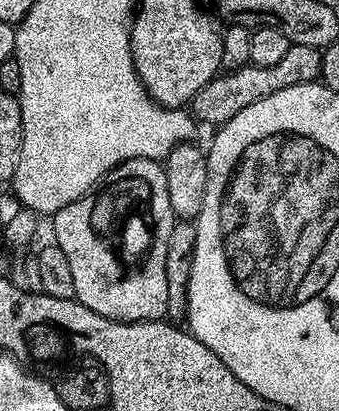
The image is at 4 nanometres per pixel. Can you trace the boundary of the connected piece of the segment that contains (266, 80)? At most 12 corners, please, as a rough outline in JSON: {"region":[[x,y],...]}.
{"region":[[290,44],[275,66],[222,71],[191,101],[226,124],[251,102],[321,74],[315,46]]}

